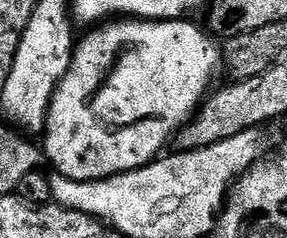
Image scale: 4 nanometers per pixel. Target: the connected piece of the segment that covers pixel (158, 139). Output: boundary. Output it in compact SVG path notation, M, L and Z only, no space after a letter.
M107 20L96 25L83 39L78 39L74 47L74 54L71 58L71 66L65 72L64 78L60 80L54 94L51 97L50 106L47 110L46 129L42 135L41 150L52 162L54 173L63 174L66 178L81 180L82 182L92 182L108 178L114 174L124 174L130 170L136 170L142 166L148 166L164 153L163 145L167 141L172 141L173 135L178 131L184 122L190 119L191 115L199 109L201 103L208 97L212 89L211 77L215 74L215 65L220 65L221 54L215 47L216 39L202 25L194 26L188 20L168 20L165 22L152 22L150 20Z

